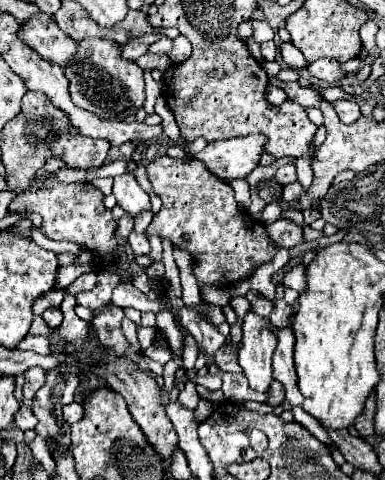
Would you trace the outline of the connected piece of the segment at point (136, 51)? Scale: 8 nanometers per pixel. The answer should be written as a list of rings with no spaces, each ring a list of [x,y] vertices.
[[[151,33],[151,35],[143,35],[143,37],[139,37],[139,41],[131,41],[131,43],[127,43],[127,45],[121,47],[123,57],[135,61],[135,59],[139,59],[143,53],[147,53],[149,45],[153,45],[153,43],[159,41],[159,39],[161,39],[161,35],[157,35],[157,33]]]

